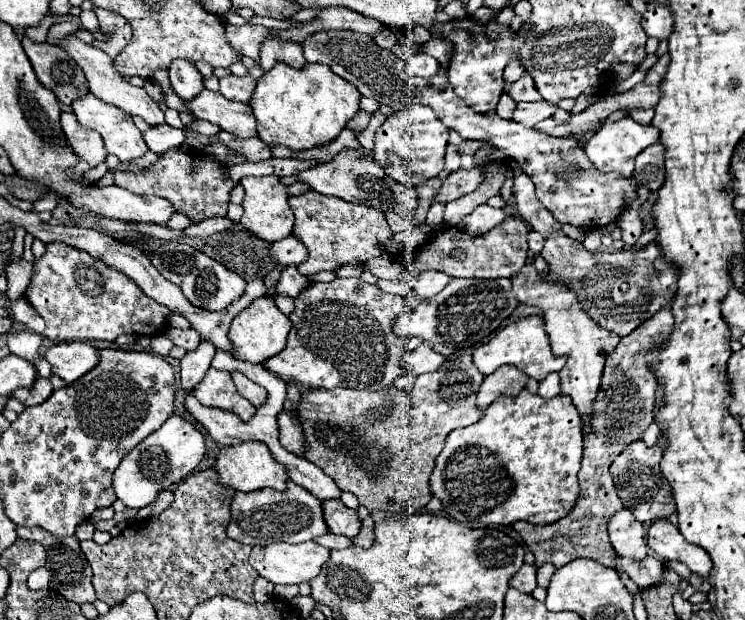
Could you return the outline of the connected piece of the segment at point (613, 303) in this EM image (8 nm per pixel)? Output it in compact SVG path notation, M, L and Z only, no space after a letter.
M558 231L558 233L552 233L546 239L546 245L544 245L540 255L550 265L548 279L566 281L566 285L574 293L578 293L586 313L592 315L592 319L598 325L602 325L608 331L618 333L620 337L626 337L626 333L632 333L632 329L636 329L648 317L656 315L672 299L672 293L676 293L676 269L672 269L672 265L664 265L664 261L660 261L660 249L656 249L656 241L650 241L642 249L630 247L630 251L622 249L622 251L596 251L596 253L590 253L582 247L582 243L572 241L562 231Z

